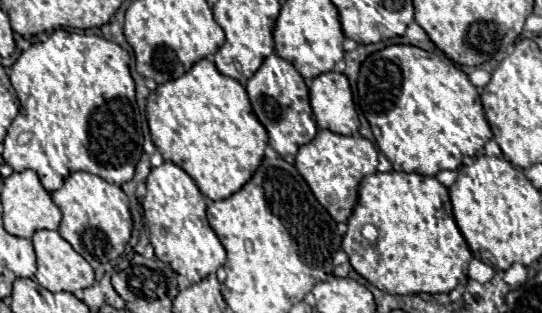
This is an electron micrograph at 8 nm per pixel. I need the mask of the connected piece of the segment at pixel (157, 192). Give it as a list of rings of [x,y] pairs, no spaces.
[[[166,160],[162,166],[150,170],[142,206],[150,224],[150,242],[154,246],[156,258],[170,264],[174,272],[196,284],[224,266],[226,250],[208,224],[206,198],[198,190],[196,182],[180,166]]]

